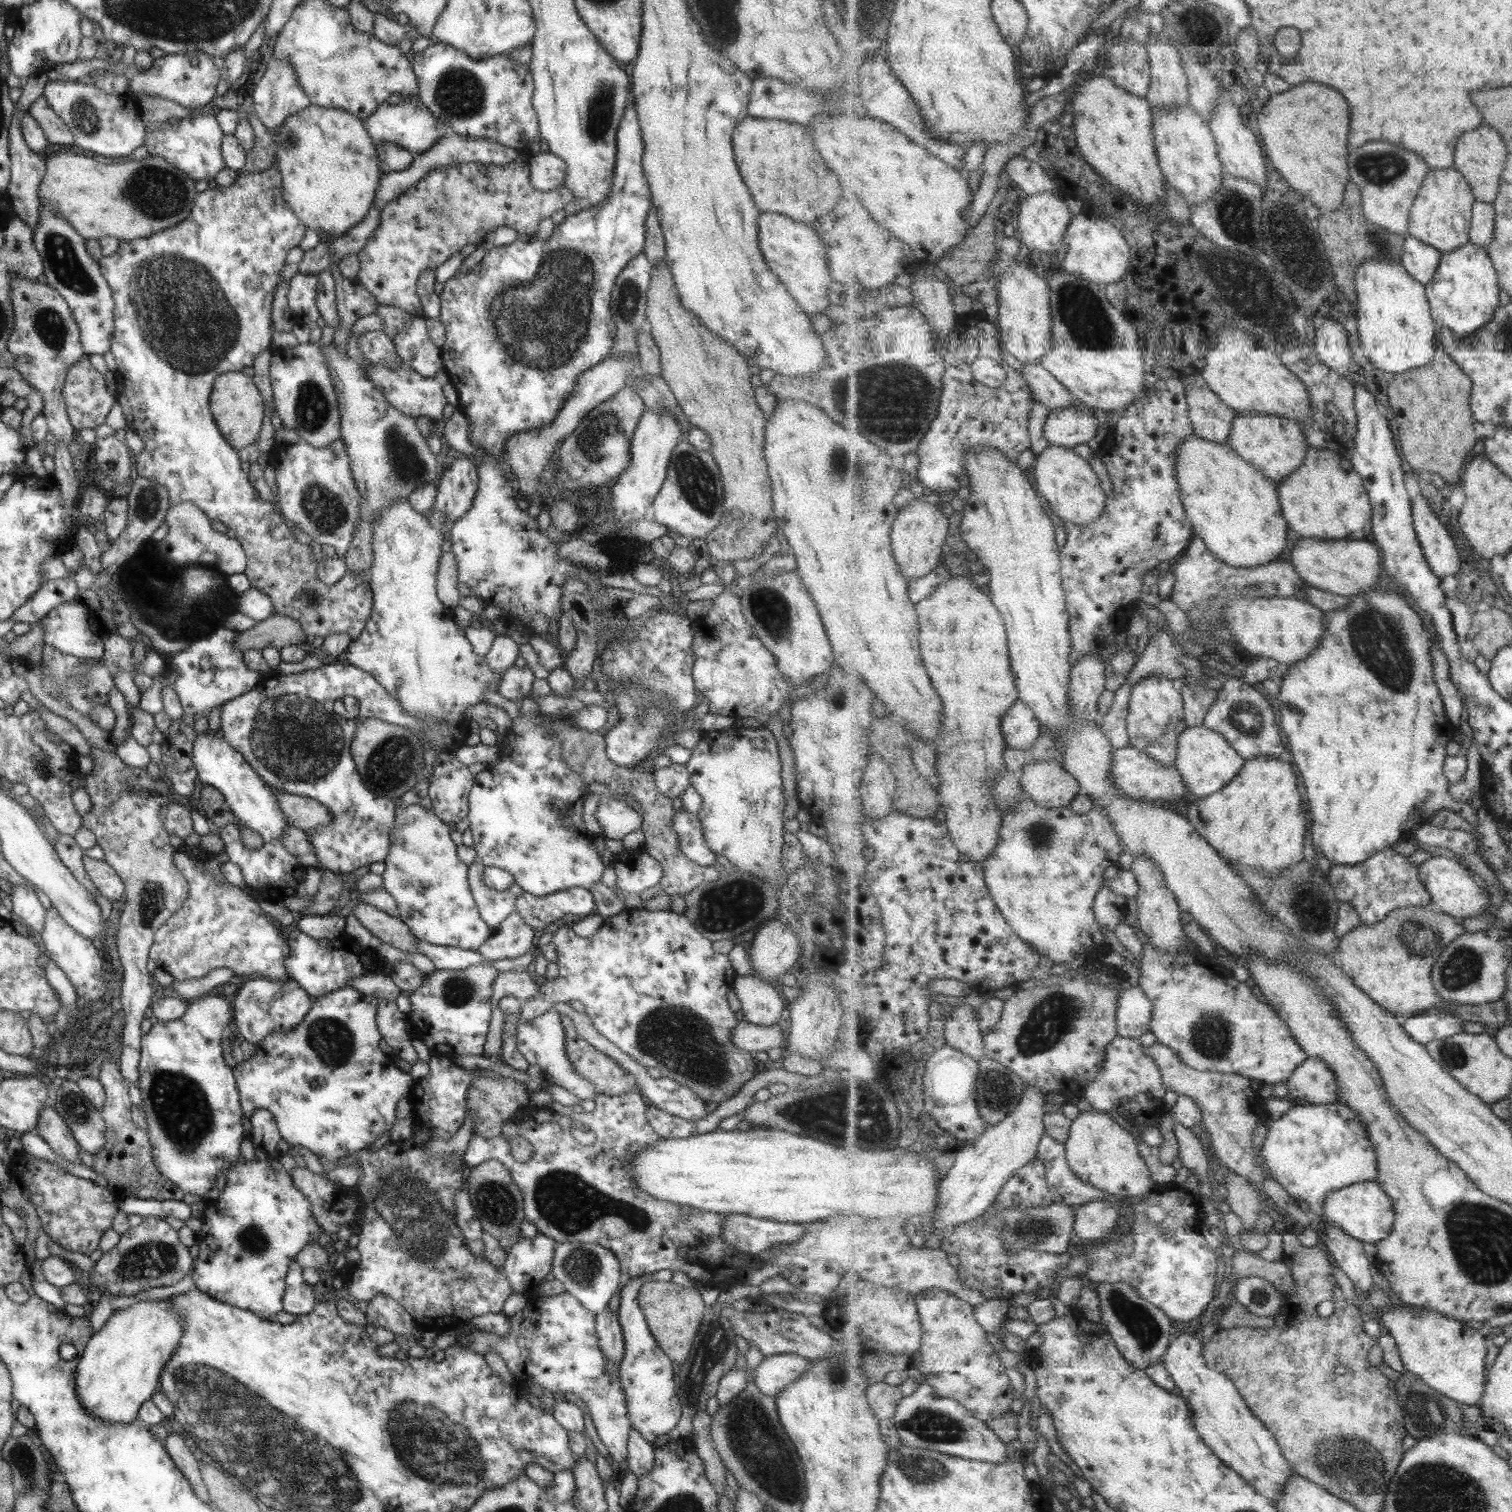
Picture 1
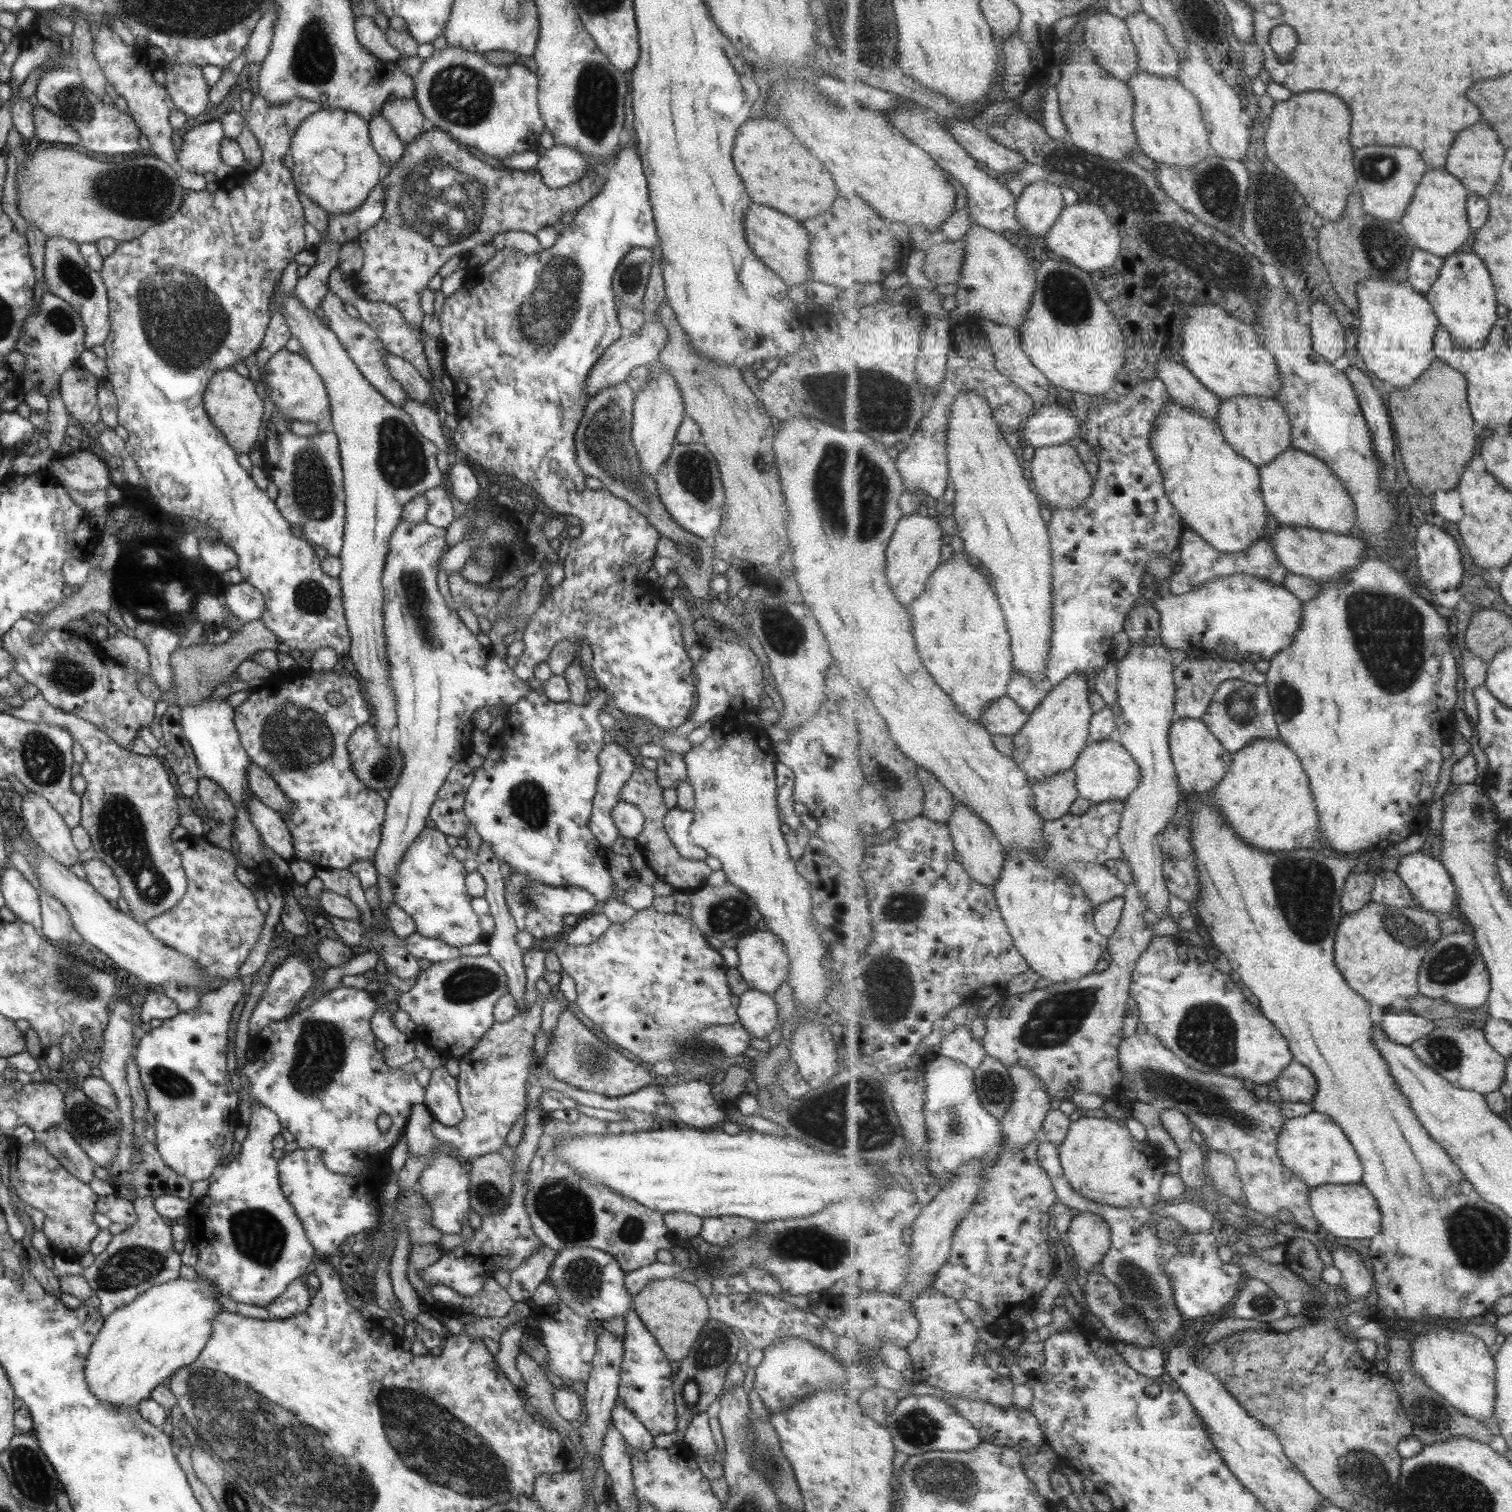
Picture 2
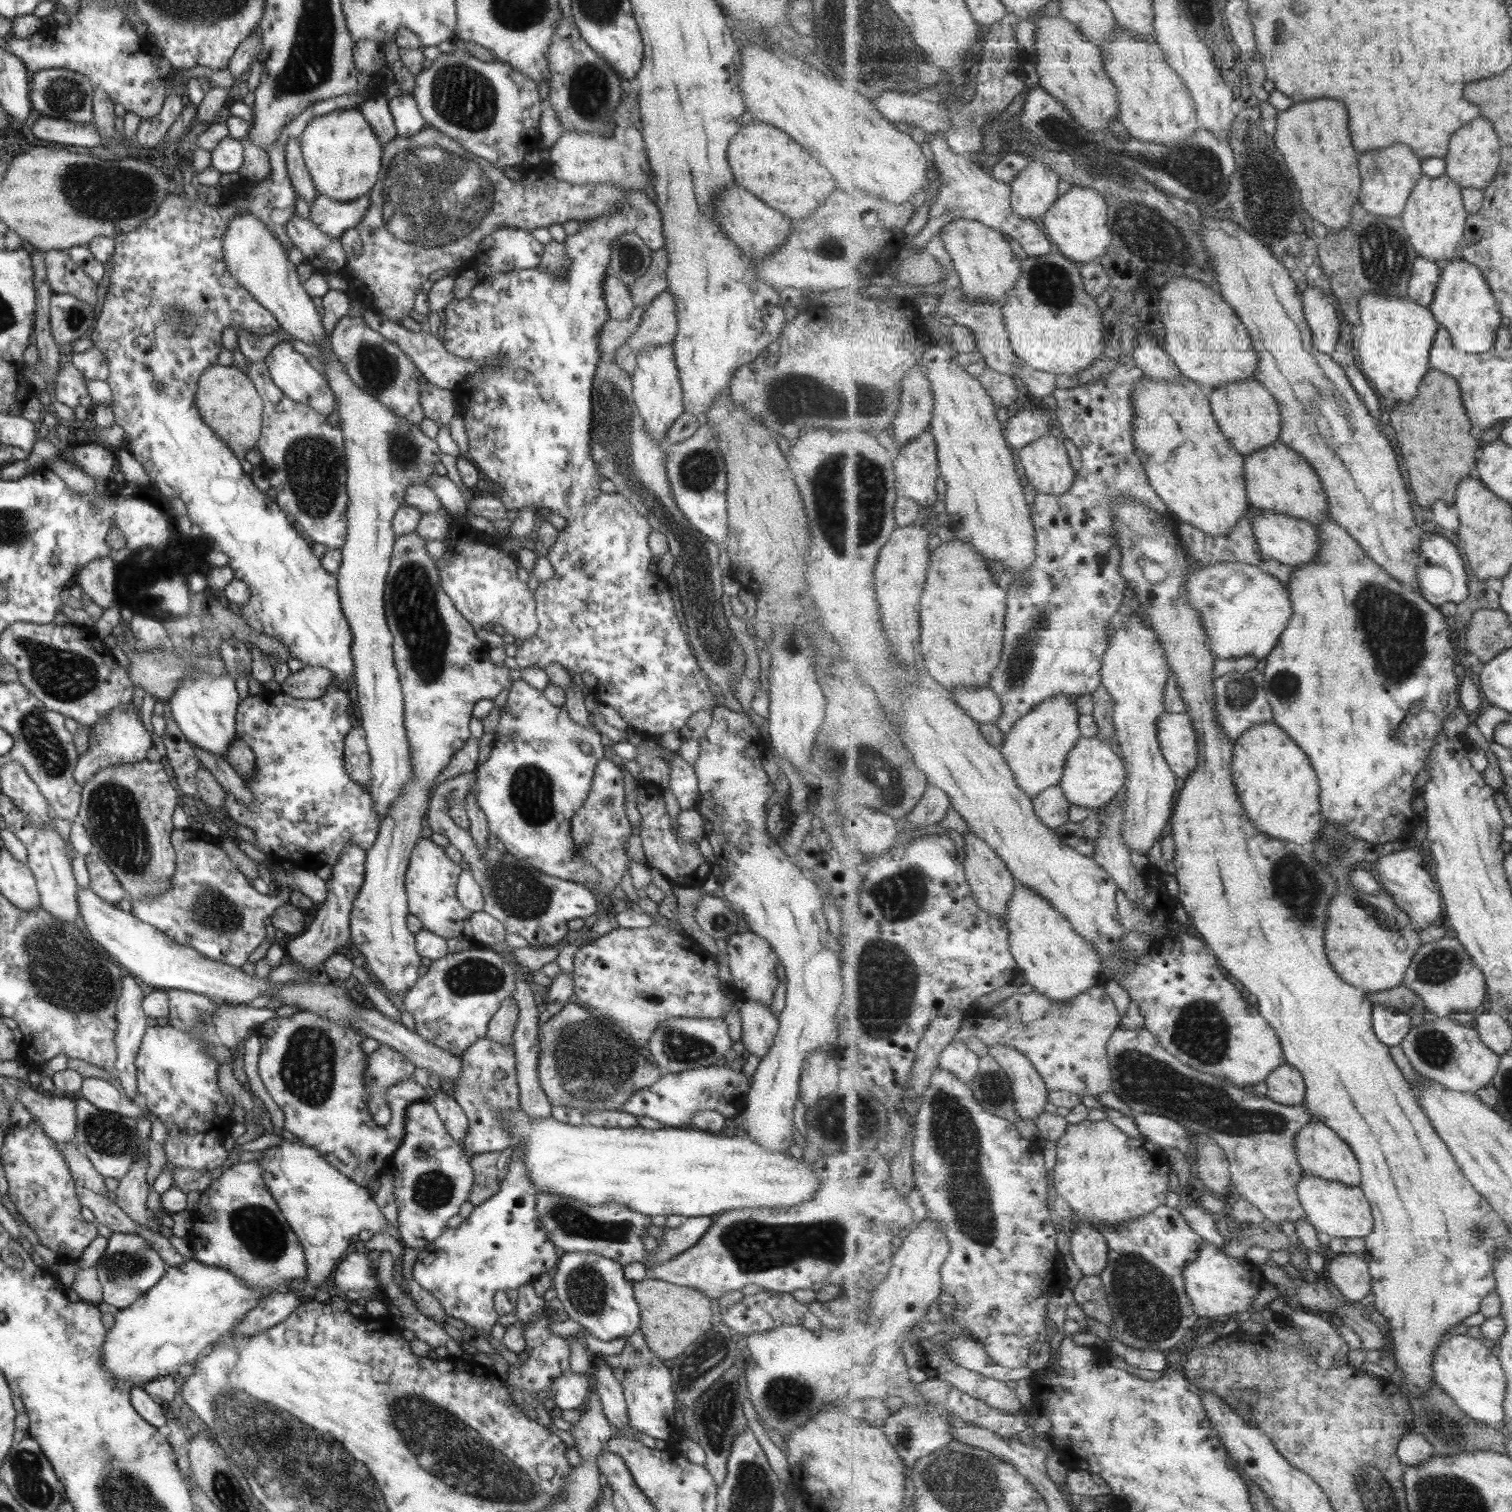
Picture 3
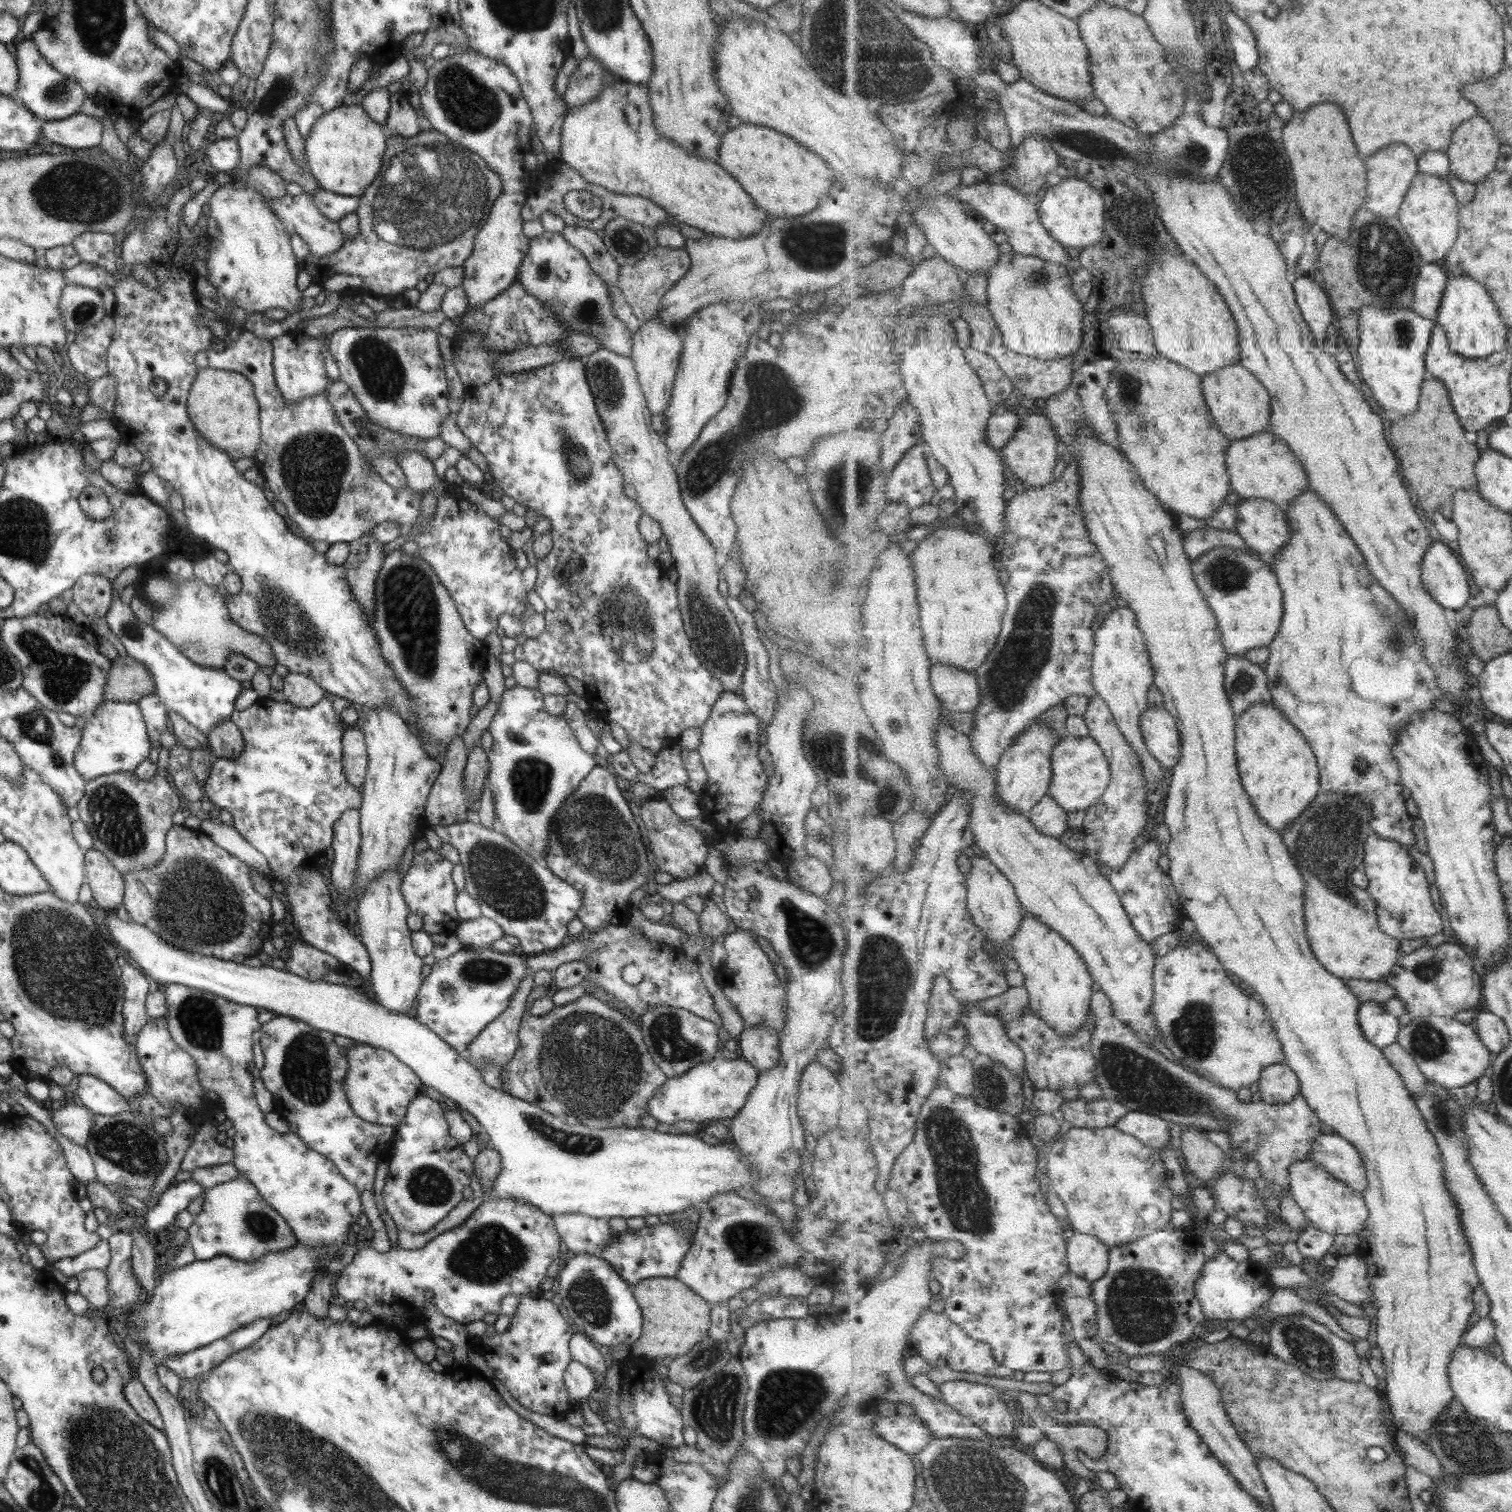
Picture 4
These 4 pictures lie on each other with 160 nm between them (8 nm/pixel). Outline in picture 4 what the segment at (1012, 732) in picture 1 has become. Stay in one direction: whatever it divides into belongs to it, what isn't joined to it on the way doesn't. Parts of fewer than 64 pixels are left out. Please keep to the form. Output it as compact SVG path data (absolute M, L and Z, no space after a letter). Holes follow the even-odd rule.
M932 663L932 685L946 713L973 713L982 706L983 692L973 672Z

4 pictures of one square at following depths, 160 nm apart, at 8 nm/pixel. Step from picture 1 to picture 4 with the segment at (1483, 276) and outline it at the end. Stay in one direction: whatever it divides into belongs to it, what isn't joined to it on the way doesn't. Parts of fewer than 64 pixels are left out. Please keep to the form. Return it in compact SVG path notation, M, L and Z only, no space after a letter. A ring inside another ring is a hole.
M1462 274L1448 280L1437 323L1448 332L1452 350L1466 358L1483 359L1505 350L1507 326L1499 314L1499 308L1491 298L1488 287L1470 276Z

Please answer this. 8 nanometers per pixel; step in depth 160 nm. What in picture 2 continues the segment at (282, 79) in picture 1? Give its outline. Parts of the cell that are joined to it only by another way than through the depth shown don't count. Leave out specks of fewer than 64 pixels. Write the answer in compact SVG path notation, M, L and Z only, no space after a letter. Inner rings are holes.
M257 93L249 102L246 112L242 115L245 127L256 138L257 144L262 152L260 165L253 172L253 182L247 182L247 190L241 186L235 186L231 192L225 190L215 190L208 192L206 189L193 192L183 189L180 205L175 212L163 222L154 223L153 226L145 229L145 232L137 238L129 241L117 243L115 250L102 259L102 267L98 272L104 282L108 304L109 334L103 342L105 349L105 366L107 368L106 381L112 387L113 395L117 404L117 428L122 431L125 439L125 450L134 462L145 481L144 486L149 491L155 506L159 508L162 515L168 515L174 519L179 516L187 516L195 520L195 525L207 522L210 529L216 533L216 537L231 547L236 556L236 569L240 572L241 578L247 584L253 586L261 594L263 599L263 612L259 616L262 625L272 632L281 645L281 648L292 648L298 651L317 650L328 646L335 651L335 654L345 654L348 652L350 638L346 627L345 613L341 605L340 582L338 578L327 576L320 569L320 561L315 557L315 547L302 536L294 536L291 533L292 525L280 515L274 500L267 497L266 491L259 490L249 474L237 463L236 452L227 444L225 437L217 430L208 419L203 409L203 392L207 387L207 381L215 372L233 369L233 364L244 360L251 354L255 354L259 345L263 341L266 328L270 319L270 298L273 294L273 286L282 275L283 269L292 261L297 252L305 249L303 235L303 223L306 222L302 213L301 203L296 195L296 186L293 182L292 174L282 163L283 155L290 150L291 137L297 131L299 124L306 116L318 111L321 107L311 101L292 98L287 104L271 106L260 94Z

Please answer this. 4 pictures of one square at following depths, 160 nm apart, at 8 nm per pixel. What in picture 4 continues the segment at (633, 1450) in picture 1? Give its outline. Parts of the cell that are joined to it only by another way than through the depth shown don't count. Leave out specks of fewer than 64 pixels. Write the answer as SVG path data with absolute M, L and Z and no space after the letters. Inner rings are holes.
M580 1332L574 1333L568 1340L568 1348L570 1359L587 1368L591 1369L593 1374L598 1378L598 1389L600 1394L604 1392L603 1383L604 1372L606 1365L601 1354L598 1352L598 1346L593 1341L589 1340Z

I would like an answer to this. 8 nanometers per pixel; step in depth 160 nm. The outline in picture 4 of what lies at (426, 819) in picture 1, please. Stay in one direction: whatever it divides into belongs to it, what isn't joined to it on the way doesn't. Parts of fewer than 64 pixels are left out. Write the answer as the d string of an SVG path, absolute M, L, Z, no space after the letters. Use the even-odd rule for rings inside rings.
M431 849L413 854L411 864L401 878L401 896L407 905L408 912L422 920L421 931L427 934L453 935L459 922L454 909L456 890L451 880L452 865L441 857L439 852Z

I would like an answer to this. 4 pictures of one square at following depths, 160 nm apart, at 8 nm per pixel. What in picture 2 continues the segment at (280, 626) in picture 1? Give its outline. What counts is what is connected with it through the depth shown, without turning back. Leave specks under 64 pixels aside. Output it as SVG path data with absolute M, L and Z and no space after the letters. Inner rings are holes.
M259 619L247 621L239 625L236 632L222 643L199 643L186 648L177 647L169 657L172 672L173 705L193 706L209 697L214 689L222 684L228 676L232 676L237 666L243 660L249 659L250 654L258 650L277 651L281 648L277 637L262 625Z

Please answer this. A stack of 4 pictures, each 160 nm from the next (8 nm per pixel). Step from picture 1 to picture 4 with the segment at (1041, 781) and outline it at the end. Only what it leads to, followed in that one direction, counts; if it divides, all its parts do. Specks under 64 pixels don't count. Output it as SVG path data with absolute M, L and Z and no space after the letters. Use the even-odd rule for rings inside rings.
M1048 794L1026 814L1041 833L1060 839L1069 830L1069 814Z

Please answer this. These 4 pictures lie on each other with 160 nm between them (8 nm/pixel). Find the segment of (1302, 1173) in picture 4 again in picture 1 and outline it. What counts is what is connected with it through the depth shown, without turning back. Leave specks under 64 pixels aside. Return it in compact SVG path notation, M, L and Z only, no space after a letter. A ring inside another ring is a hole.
M1376 1180L1358 1182L1329 1193L1323 1215L1327 1218L1327 1222L1341 1227L1347 1234L1374 1245L1392 1233L1392 1226L1396 1222L1396 1209L1392 1198Z

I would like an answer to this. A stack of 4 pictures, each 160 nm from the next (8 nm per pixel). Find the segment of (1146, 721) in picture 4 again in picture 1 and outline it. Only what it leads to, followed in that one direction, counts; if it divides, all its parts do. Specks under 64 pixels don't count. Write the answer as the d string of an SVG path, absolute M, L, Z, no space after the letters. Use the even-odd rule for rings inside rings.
M1204 724L1201 726L1187 727L1180 734L1177 751L1176 769L1180 770L1184 783L1192 798L1206 797L1218 790L1225 788L1240 770L1244 768L1246 758L1235 750L1233 745L1216 730Z

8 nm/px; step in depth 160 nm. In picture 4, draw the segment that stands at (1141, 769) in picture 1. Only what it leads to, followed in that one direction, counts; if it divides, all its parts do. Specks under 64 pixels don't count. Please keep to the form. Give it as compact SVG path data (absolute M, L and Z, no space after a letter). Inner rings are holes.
M1067 734L1052 752L1053 782L1048 795L1057 800L1067 813L1087 811L1104 796L1112 781L1112 763L1095 738Z

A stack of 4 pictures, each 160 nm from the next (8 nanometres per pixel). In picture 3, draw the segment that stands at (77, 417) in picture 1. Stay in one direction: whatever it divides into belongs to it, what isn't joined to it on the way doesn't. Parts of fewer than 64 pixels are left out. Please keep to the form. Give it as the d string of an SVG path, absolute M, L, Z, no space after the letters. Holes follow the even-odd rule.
M71 362L60 364L55 383L55 399L70 409L81 406L89 410L91 398L85 389L85 378L73 368Z

